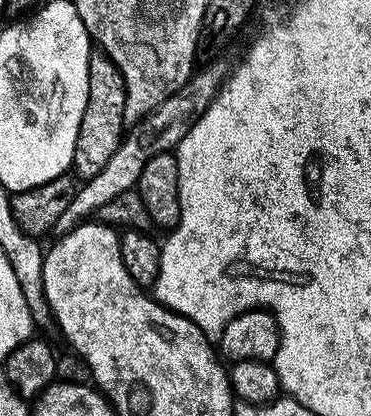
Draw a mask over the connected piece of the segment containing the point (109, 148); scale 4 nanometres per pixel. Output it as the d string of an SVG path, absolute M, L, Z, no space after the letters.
M95 55L89 64L87 111L83 111L83 127L79 127L79 143L75 147L72 172L85 183L95 179L119 151L126 136L125 80L111 58Z

